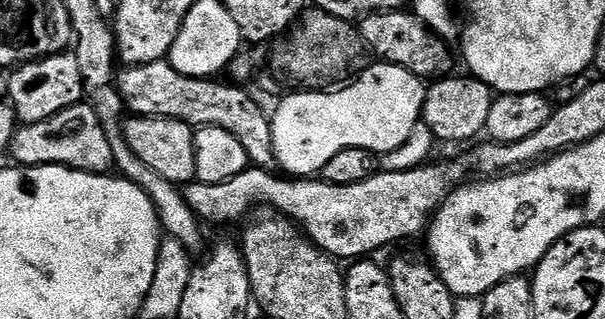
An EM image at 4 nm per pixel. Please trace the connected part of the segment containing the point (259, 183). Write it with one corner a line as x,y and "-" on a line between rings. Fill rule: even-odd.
454,160
451,164
432,164
426,162
421,167
406,172
374,173
364,182
355,184
329,184
321,178
287,178
273,171
247,167
245,172
236,174
236,178
228,178
228,182
215,184
199,184
191,182
185,185
184,195
188,206
197,214
199,221
211,220
214,224
226,224
229,220
242,220
257,204
267,204
267,209
293,220
317,248
327,252
329,256
342,262
354,262
359,258
373,257
373,252
381,250
385,244
394,244
397,240
406,240
409,236
418,236
427,231
434,213
450,195
455,186
467,179
466,164
462,160

